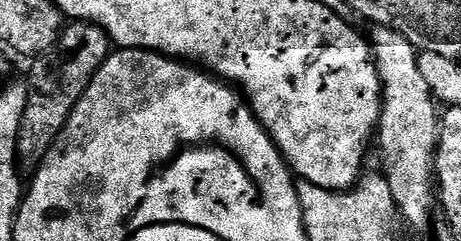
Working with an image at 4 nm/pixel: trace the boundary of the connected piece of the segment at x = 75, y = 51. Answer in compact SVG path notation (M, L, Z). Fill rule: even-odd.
M69 21L60 31L56 45L46 54L39 55L32 66L32 75L26 79L28 87L28 99L22 116L20 131L16 137L16 161L28 172L35 171L37 166L44 162L44 158L50 152L50 148L58 140L58 136L64 131L64 126L70 120L74 108L82 100L86 88L92 83L92 78L100 71L100 66L105 62L110 53L110 39L108 33L100 26L93 26L91 22Z

